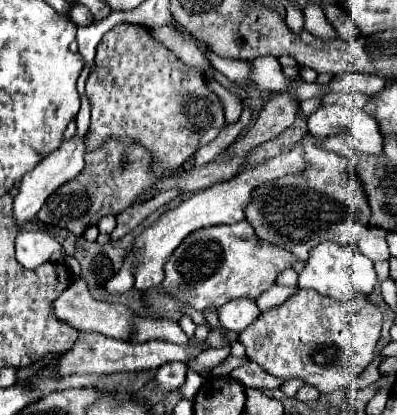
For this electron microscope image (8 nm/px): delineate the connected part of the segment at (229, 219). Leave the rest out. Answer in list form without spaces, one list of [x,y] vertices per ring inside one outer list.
[[[297,143],[291,151],[285,151],[285,153],[277,155],[277,157],[265,161],[259,167],[253,167],[251,171],[245,171],[245,173],[237,175],[235,179],[231,179],[227,183],[219,183],[219,185],[213,185],[211,189],[199,191],[189,201],[185,201],[179,207],[175,207],[173,211],[163,213],[157,223],[147,227],[135,239],[133,253],[139,253],[139,267],[135,269],[135,287],[141,289],[141,291],[159,287],[163,283],[163,263],[165,263],[165,259],[177,249],[177,245],[189,233],[193,233],[195,229],[201,229],[201,227],[209,227],[209,225],[225,225],[225,223],[239,223],[239,221],[243,221],[245,219],[243,217],[243,209],[251,201],[251,191],[257,185],[267,183],[271,179],[279,179],[279,177],[283,177],[287,173],[297,173],[303,167],[305,167],[303,149]]]

